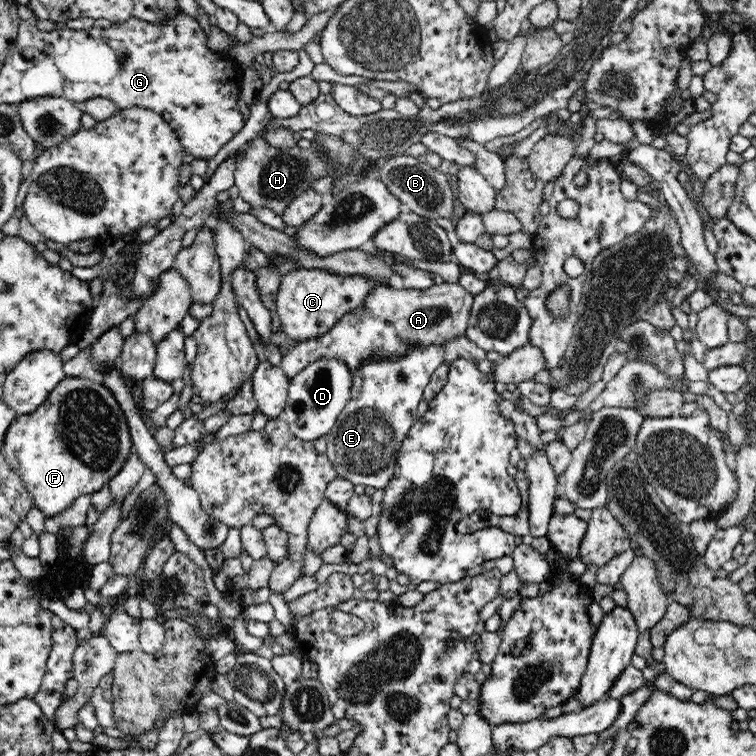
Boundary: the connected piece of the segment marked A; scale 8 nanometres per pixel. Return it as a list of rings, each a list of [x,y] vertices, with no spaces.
[[[442,283],[426,290],[405,288],[392,289],[388,284],[378,284],[372,294],[368,294],[362,302],[362,306],[350,310],[348,314],[336,322],[336,324],[322,336],[298,342],[295,347],[288,348],[288,353],[281,359],[281,369],[284,374],[291,379],[296,376],[305,366],[319,358],[326,357],[342,360],[348,365],[350,372],[367,361],[368,357],[401,357],[412,345],[438,345],[443,346],[444,342],[457,339],[466,332],[473,294],[470,294],[462,285],[458,283]]]

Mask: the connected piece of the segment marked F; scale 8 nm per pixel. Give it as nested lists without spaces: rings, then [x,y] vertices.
[[[65,376],[33,413],[19,414],[3,436],[1,451],[19,474],[34,506],[46,517],[60,515],[84,494],[94,494],[121,472],[132,454],[129,426],[114,395],[99,380]]]

